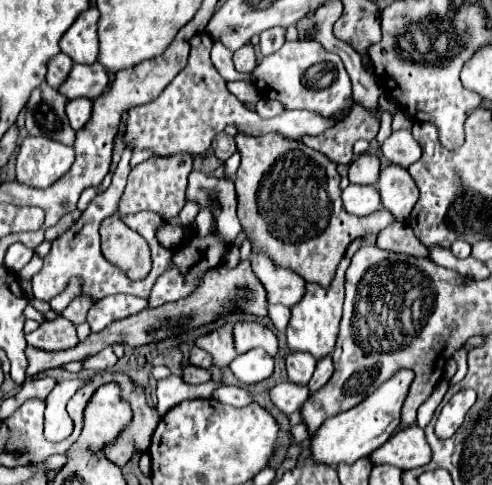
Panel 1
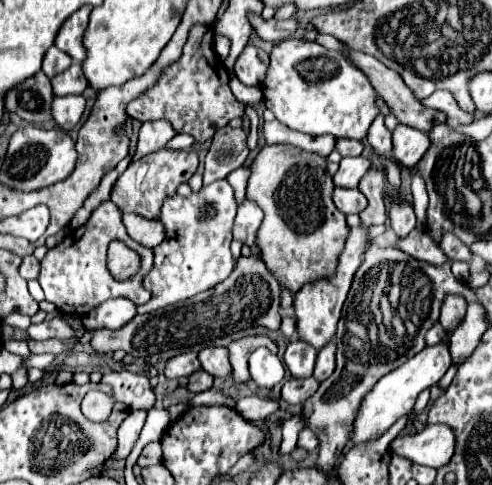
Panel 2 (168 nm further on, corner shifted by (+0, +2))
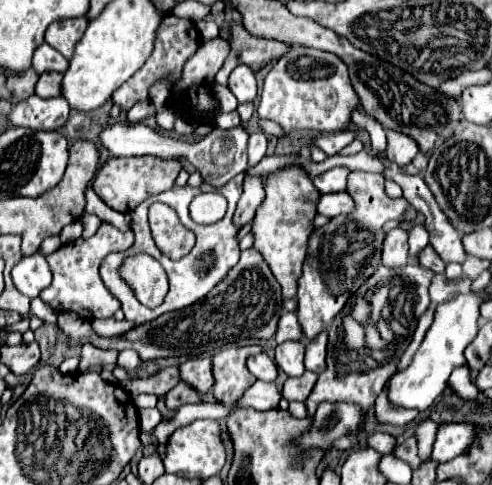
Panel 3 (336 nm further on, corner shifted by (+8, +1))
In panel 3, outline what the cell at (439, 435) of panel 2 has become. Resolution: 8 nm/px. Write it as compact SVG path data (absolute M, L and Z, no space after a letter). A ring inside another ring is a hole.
M444 422L438 426L436 440L432 444L430 460L442 464L452 460L456 454L462 454L468 450L468 446L474 442L476 428L472 424L456 424L456 422Z

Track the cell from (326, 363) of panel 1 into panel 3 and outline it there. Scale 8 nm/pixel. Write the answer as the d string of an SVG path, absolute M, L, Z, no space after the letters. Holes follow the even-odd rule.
M326 332L318 334L314 340L310 340L306 344L306 360L304 360L306 370L316 372L316 374L324 372L324 366L326 366L326 362L324 362L326 360L326 344L328 344L328 334Z

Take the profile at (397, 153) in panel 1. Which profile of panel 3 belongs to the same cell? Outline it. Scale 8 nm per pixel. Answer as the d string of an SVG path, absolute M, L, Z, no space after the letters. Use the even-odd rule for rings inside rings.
M386 130L388 136L388 148L386 148L386 156L390 162L396 162L398 166L406 166L412 162L412 158L418 154L418 146L416 140L408 138L406 134L400 134L396 130Z

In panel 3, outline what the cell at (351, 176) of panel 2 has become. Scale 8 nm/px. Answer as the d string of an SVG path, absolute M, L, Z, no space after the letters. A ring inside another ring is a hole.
M344 166L326 170L322 174L318 174L314 178L314 186L320 190L320 194L328 194L328 192L344 192L346 186L346 178L348 178L350 170Z

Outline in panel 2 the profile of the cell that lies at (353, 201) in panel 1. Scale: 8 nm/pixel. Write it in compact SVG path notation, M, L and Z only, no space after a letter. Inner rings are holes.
M340 187L334 189L332 201L344 215L360 213L360 211L364 211L364 207L368 203L366 197L358 189L340 189Z

